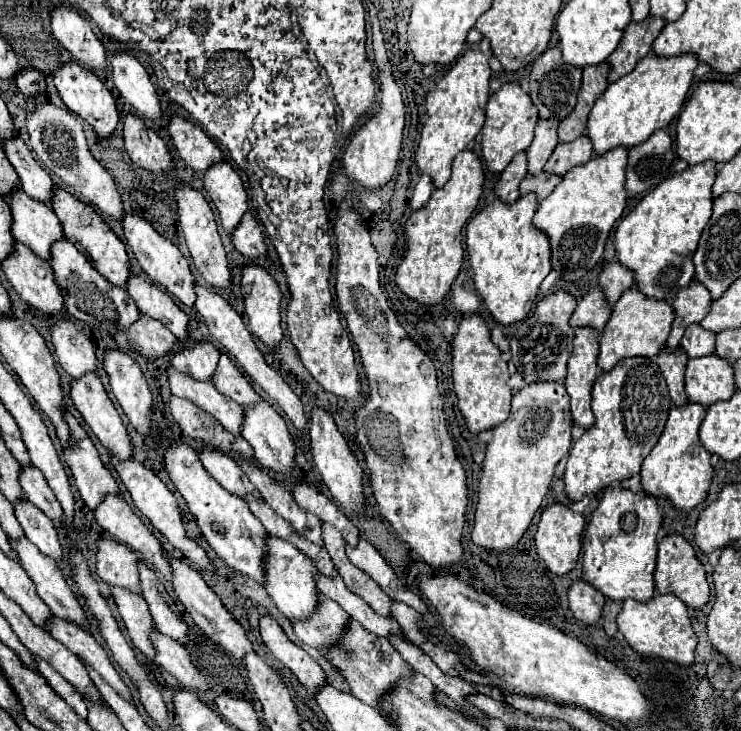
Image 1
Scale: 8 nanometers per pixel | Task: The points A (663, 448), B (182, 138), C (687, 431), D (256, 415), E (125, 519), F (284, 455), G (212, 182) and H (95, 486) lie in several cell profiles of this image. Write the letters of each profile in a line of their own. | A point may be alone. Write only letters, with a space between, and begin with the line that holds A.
A C
B
D F
E
G
H

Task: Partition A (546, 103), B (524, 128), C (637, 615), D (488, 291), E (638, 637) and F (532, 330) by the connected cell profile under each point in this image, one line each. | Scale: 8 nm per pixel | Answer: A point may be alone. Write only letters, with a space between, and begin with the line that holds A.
A
B
C E
D
F

